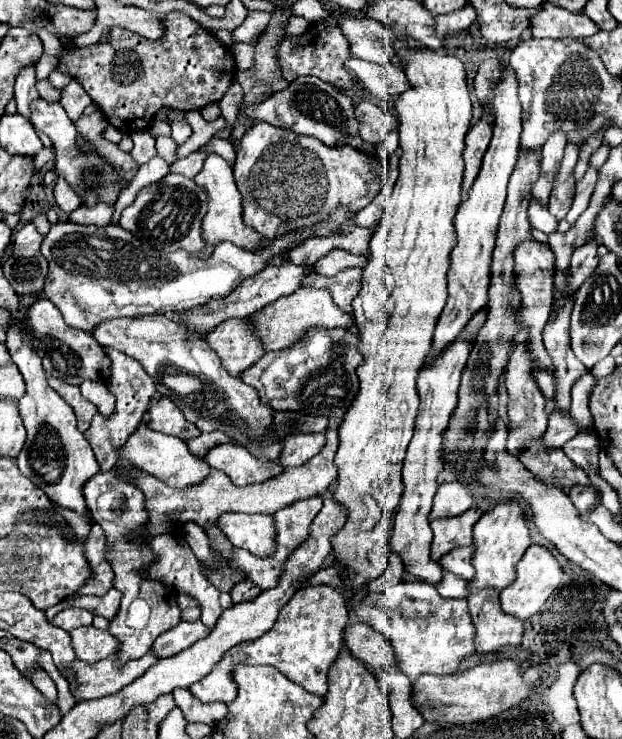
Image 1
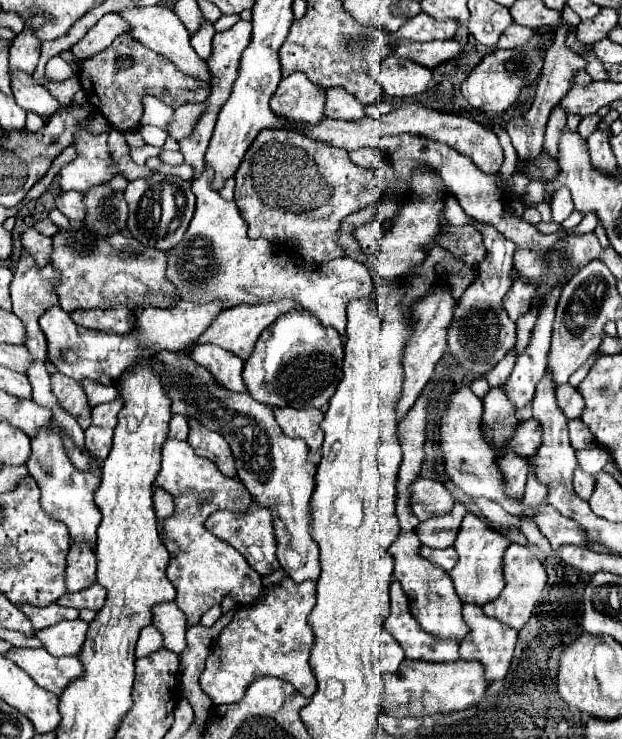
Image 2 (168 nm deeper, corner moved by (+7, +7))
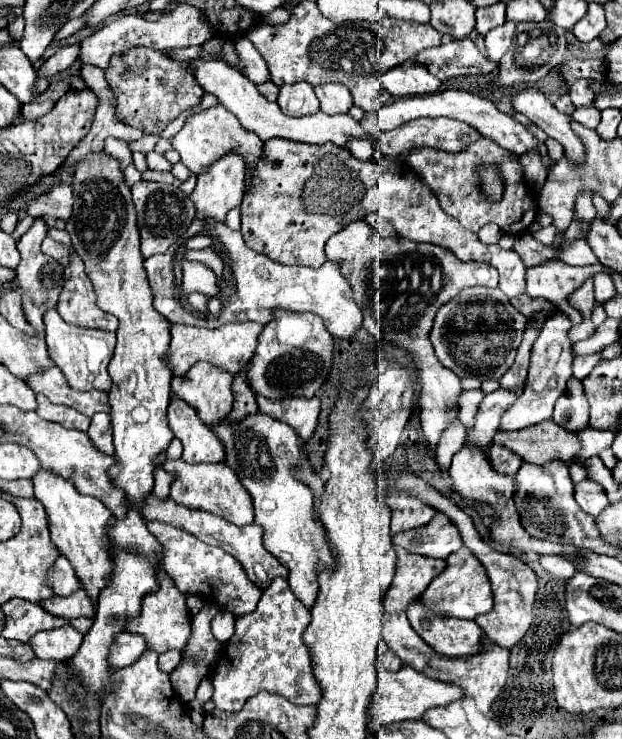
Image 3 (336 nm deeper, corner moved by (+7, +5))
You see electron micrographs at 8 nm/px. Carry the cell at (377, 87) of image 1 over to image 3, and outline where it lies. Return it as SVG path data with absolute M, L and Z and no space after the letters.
M406 61L392 71L382 75L382 85L390 91L392 97L414 97L414 95L428 95L436 93L440 87L440 79L428 73L422 63Z

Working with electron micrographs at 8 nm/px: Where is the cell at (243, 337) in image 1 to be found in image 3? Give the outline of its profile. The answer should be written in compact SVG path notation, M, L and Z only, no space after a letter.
M198 361L196 365L190 367L190 371L186 375L172 379L172 393L176 393L190 407L194 407L206 425L212 425L212 423L216 423L216 419L224 419L232 411L234 377L236 377L234 373L224 371L222 367L216 367L208 361Z

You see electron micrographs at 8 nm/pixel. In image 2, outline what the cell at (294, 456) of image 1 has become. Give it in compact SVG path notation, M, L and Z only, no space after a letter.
M272 409L278 425L288 437L300 437L308 443L310 451L318 451L322 447L322 417L324 413L320 409Z

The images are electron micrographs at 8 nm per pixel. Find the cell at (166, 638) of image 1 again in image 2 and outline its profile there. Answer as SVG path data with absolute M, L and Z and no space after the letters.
M148 625L140 633L134 655L136 655L136 659L140 659L140 657L146 657L148 653L154 653L156 649L162 649L162 637L160 637L160 631L154 625Z

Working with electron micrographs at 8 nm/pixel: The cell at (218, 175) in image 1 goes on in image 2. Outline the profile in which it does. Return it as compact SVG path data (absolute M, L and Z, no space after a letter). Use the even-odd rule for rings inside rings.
M204 169L202 177L192 181L192 193L196 195L194 217L186 229L184 241L168 251L168 279L180 289L180 301L220 301L224 309L230 309L242 303L256 305L256 301L280 301L288 297L344 337L348 301L372 295L372 277L366 265L348 257L332 259L328 263L312 263L304 261L284 245L278 249L266 239L250 239L236 203L224 201L220 193L212 191L210 179L212 171ZM198 237L208 241L208 247L214 251L214 271L200 269L192 263L190 249L192 241Z

